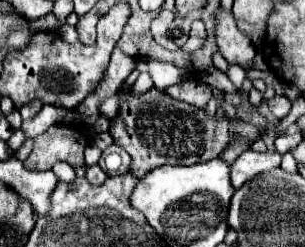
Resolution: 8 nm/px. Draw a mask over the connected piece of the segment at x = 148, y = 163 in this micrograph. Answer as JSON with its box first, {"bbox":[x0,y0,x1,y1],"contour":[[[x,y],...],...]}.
{"bbox":[110,87,260,177],"contour":[[[156,87],[142,97],[128,97],[130,91],[126,89],[120,89],[118,95],[122,97],[120,115],[112,119],[110,133],[114,143],[126,149],[132,157],[130,171],[136,177],[144,177],[150,169],[160,165],[194,165],[210,161],[218,157],[236,135],[242,135],[248,141],[260,139],[260,127],[242,121],[206,117],[204,109],[174,101]]]}

